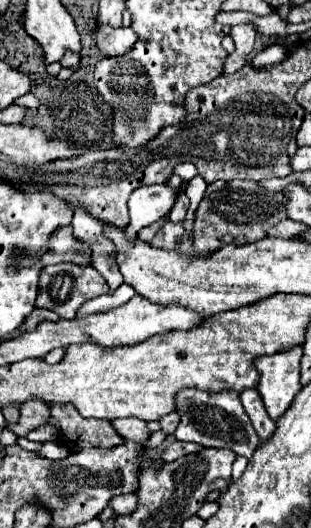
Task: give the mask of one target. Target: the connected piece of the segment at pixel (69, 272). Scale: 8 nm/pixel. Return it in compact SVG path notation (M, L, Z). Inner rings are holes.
M55 264L55 266L45 266L39 278L39 294L37 294L37 308L47 308L57 312L61 318L75 318L77 310L83 306L83 302L97 298L101 294L107 294L109 286L101 274L93 266L77 266L77 264Z

